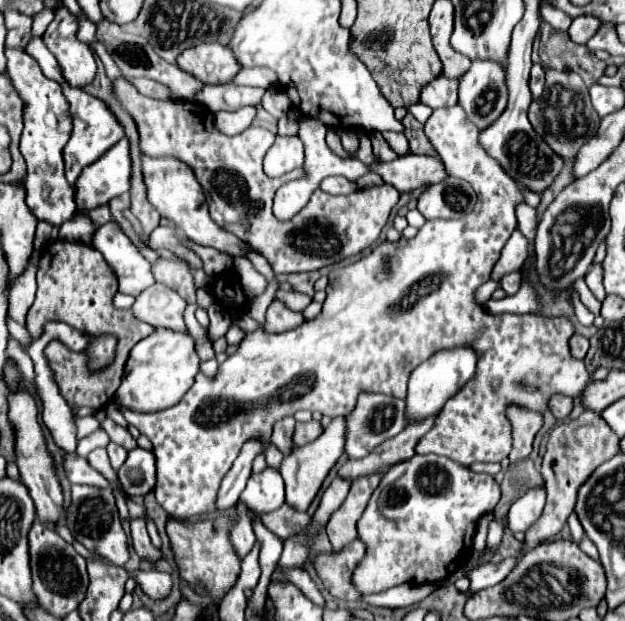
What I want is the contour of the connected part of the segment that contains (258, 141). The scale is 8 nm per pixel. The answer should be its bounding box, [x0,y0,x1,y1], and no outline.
[112,80,400,274]

